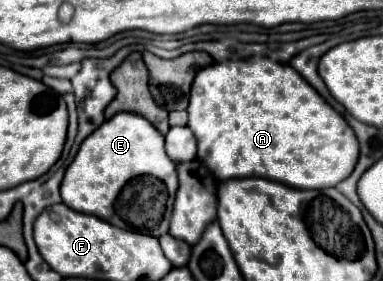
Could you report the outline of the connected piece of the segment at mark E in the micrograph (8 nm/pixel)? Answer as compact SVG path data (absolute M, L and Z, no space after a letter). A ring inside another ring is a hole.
M119 113L91 133L61 183L63 203L73 211L91 213L127 231L157 239L169 231L175 193L177 171L165 153L165 139L145 117L135 113Z

